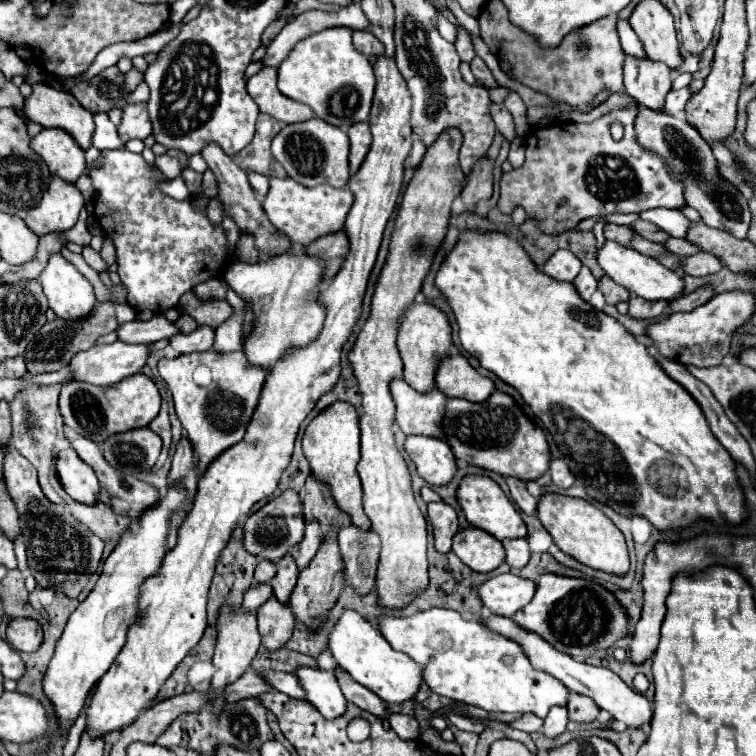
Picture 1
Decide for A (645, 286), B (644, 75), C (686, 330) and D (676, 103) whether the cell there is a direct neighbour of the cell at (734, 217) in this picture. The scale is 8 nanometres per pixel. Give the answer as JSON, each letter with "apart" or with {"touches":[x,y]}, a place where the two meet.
{"A":"apart","B":{"touches":[648,108]},"C":"apart","D":{"touches":[667,113]}}

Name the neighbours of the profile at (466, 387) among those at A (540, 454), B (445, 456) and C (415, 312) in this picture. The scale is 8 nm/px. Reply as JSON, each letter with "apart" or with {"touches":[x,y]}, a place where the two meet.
{"A":{"touches":[470,400]},"B":"apart","C":{"touches":[437,370]}}

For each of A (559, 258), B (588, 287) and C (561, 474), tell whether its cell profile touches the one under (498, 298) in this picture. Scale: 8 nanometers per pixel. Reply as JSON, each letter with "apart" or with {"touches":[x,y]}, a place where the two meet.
{"A":{"touches":[555,278]},"B":{"touches":[579,292]},"C":{"touches":[570,469]}}

